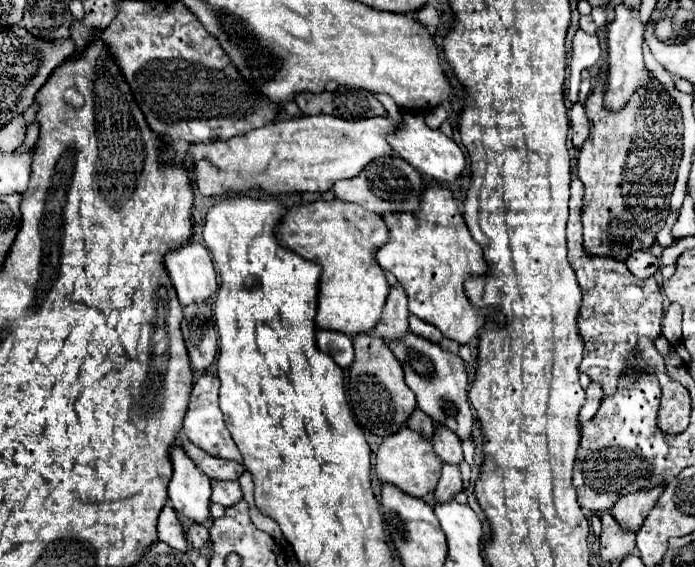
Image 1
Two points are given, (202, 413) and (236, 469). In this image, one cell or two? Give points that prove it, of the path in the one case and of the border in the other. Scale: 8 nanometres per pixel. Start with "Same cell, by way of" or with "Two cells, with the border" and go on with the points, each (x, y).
Two cells, with the border (182, 436), (185, 436), (192, 444), (195, 444), (198, 448), (201, 448), (204, 452), (209, 453), (209, 455), (238, 462), (238, 464), (243, 464)

